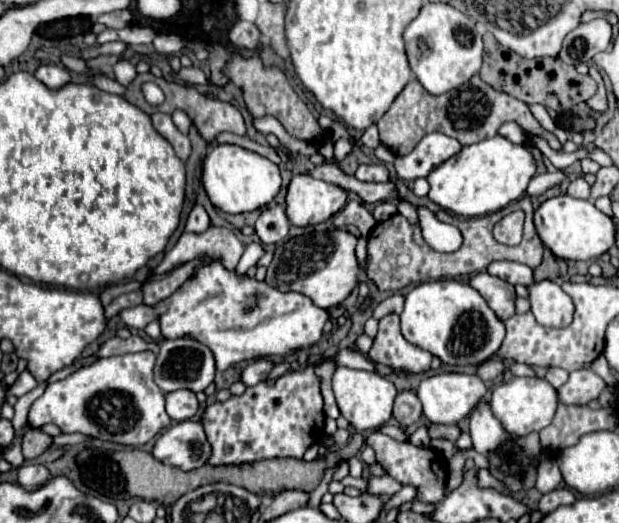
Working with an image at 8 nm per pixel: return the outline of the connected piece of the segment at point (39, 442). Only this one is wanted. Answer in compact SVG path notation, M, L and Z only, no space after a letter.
M28 428L24 434L24 442L22 442L22 452L26 460L32 460L36 456L40 456L48 446L52 444L52 436L40 432L40 430L32 430Z

